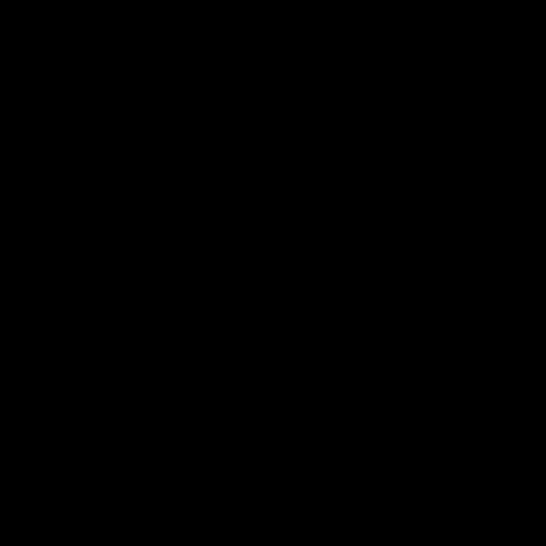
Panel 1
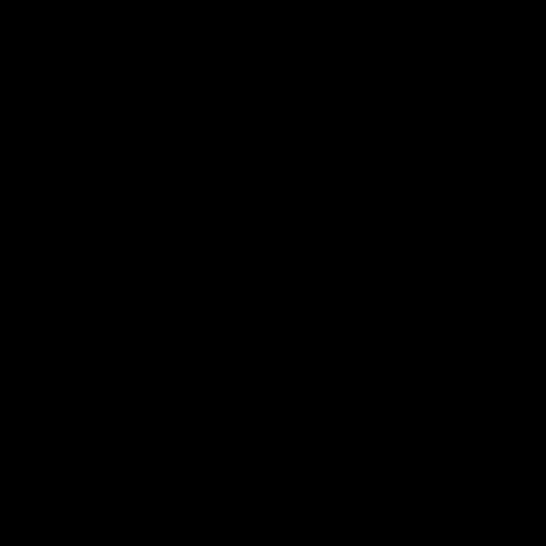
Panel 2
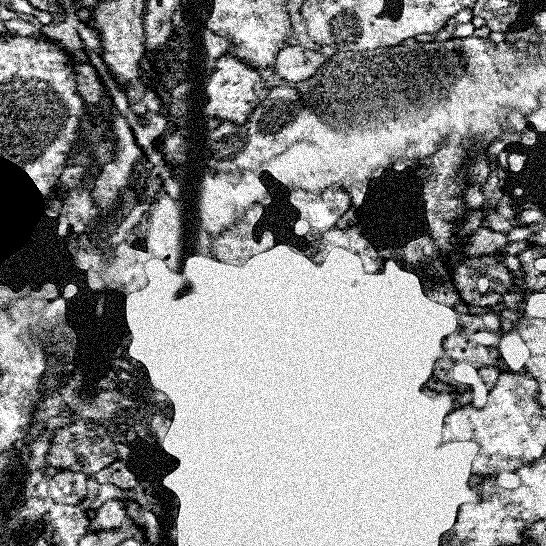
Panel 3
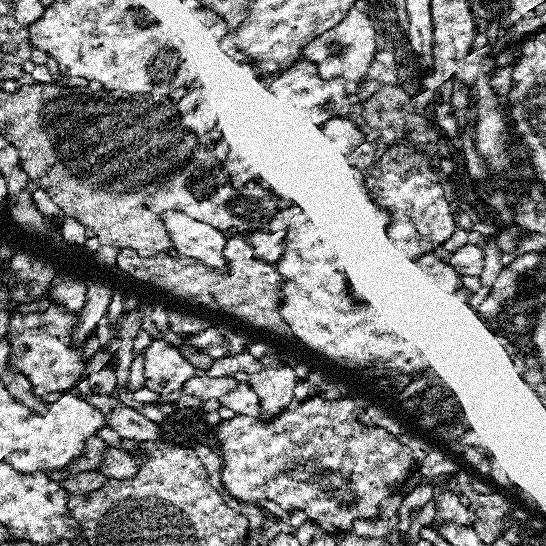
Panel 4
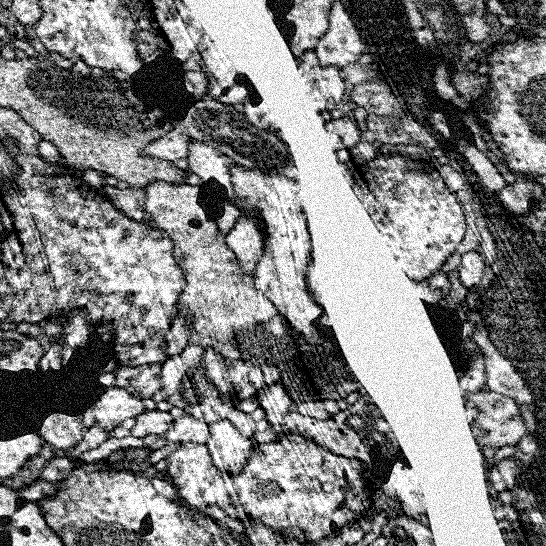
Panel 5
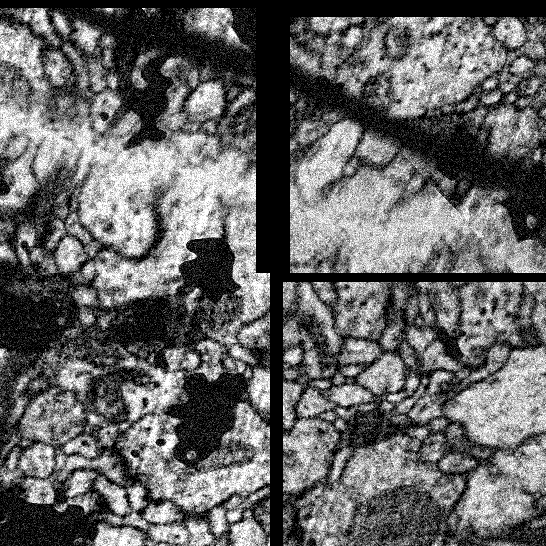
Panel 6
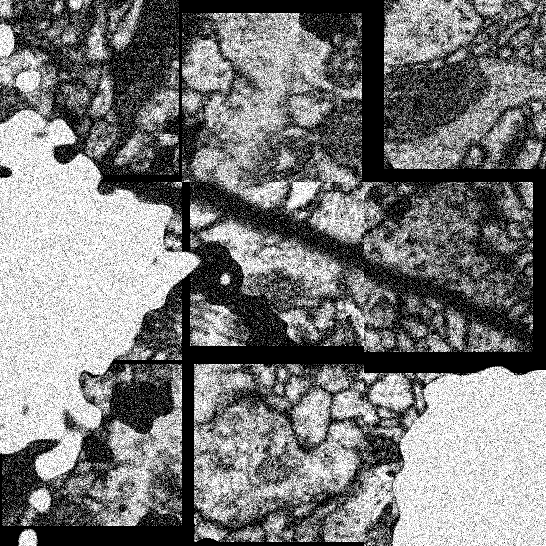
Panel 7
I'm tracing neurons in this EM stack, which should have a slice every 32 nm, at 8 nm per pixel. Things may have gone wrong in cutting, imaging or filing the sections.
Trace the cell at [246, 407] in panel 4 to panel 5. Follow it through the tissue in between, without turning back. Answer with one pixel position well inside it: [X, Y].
[186, 430]

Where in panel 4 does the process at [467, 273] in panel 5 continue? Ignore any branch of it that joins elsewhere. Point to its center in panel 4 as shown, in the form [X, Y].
[469, 260]

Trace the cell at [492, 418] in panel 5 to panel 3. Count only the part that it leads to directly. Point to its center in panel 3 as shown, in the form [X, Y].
[84, 447]

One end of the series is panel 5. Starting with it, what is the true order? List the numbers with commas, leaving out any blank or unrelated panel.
5, 7, 6, 3, 4

